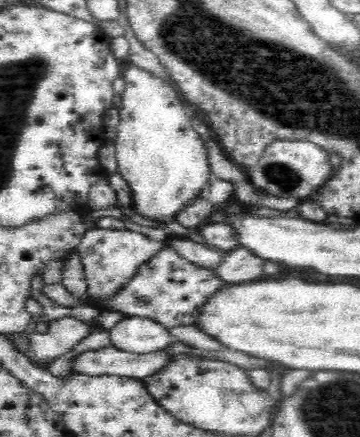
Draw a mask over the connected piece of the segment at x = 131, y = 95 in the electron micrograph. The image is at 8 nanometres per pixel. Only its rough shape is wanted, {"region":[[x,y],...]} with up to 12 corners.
{"region":[[121,77],[114,139],[131,211],[175,221],[210,185],[176,88]]}

